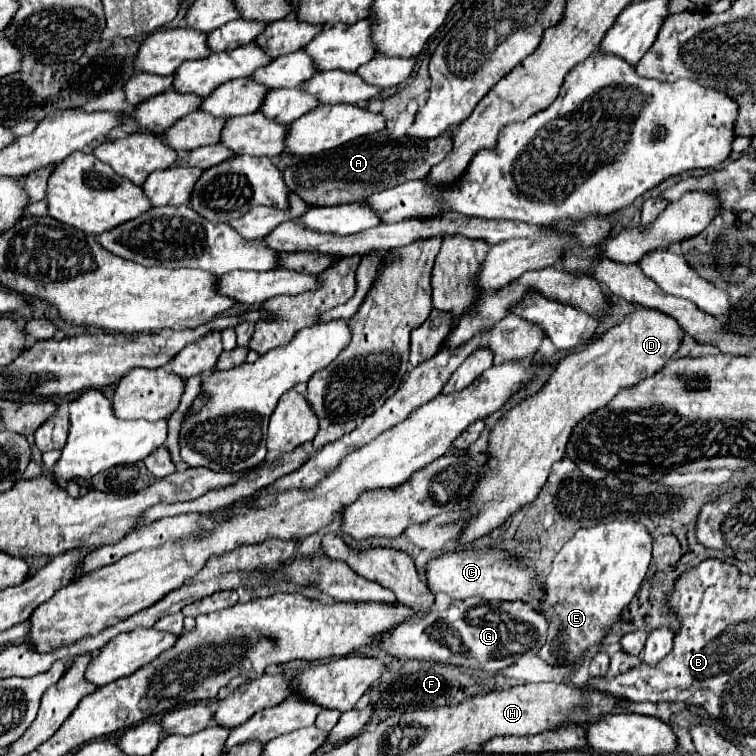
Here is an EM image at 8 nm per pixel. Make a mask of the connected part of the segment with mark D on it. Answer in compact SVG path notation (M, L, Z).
M640 308L628 314L620 324L604 332L600 338L564 356L554 368L548 382L534 394L508 410L506 418L494 428L490 436L488 456L498 460L496 470L480 476L474 486L470 508L466 518L474 516L474 522L460 534L460 542L468 544L504 524L508 514L516 512L524 504L536 500L544 486L550 468L564 456L570 430L582 420L582 416L606 406L614 394L622 388L630 388L636 382L654 376L680 348L684 338L682 328L658 310Z

